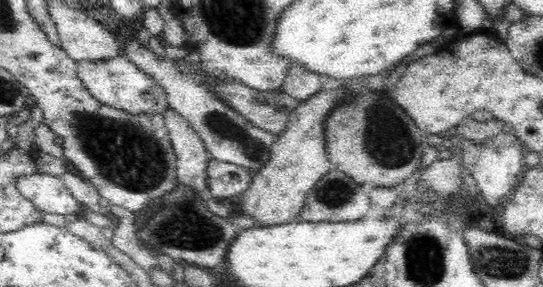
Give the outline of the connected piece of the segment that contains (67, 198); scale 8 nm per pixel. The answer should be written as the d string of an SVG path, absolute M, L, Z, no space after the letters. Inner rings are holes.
M39 172L27 176L18 176L16 187L40 212L63 216L75 214L80 210L80 203L65 188L60 177Z

